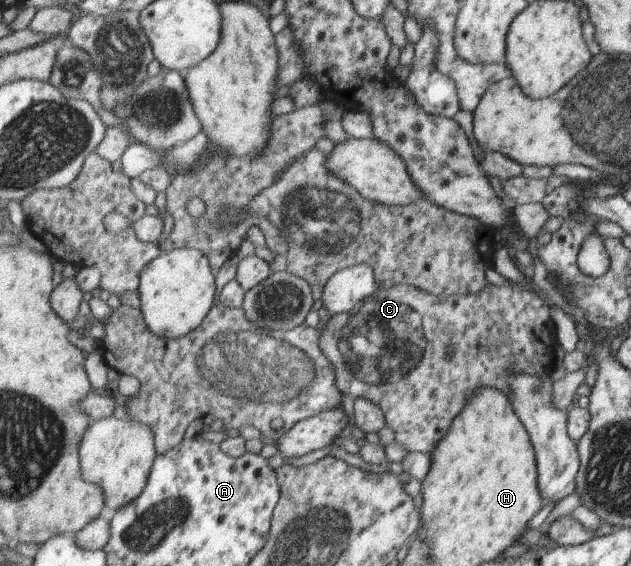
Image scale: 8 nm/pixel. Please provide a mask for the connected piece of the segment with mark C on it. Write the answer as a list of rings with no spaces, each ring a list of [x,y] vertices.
[[[515,282],[511,283],[511,287],[495,286],[487,284],[484,290],[478,294],[453,294],[453,295],[433,295],[417,286],[409,284],[399,284],[391,288],[383,286],[378,288],[371,297],[363,301],[361,305],[352,313],[340,313],[333,315],[325,328],[322,330],[322,338],[320,346],[323,353],[327,354],[327,358],[333,362],[335,372],[337,372],[337,384],[339,390],[343,394],[350,394],[351,398],[367,398],[371,402],[378,403],[386,412],[386,425],[388,425],[396,435],[396,442],[403,444],[407,448],[407,452],[419,452],[422,454],[430,454],[435,452],[435,448],[442,443],[443,438],[451,432],[451,426],[455,422],[455,418],[459,416],[471,402],[473,394],[477,390],[485,390],[486,388],[497,388],[508,397],[511,394],[511,384],[509,384],[509,374],[526,374],[535,375],[535,378],[541,378],[541,370],[535,370],[531,362],[531,354],[545,354],[543,350],[547,350],[549,346],[555,344],[553,338],[553,326],[549,322],[549,314],[547,314],[547,306],[543,304],[543,300],[533,291],[531,284],[519,285]]]

